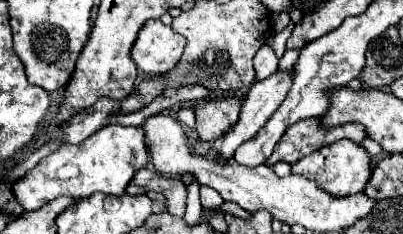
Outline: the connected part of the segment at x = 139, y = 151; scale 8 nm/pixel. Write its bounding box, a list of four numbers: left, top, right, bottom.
[16,125,150,211]

